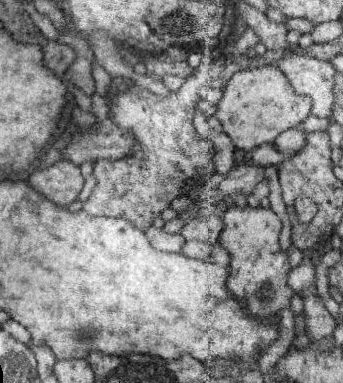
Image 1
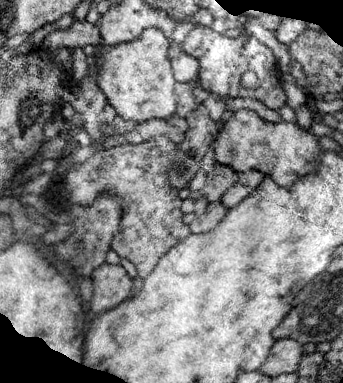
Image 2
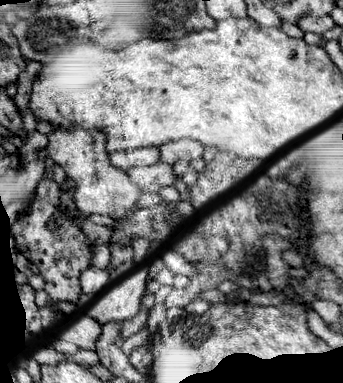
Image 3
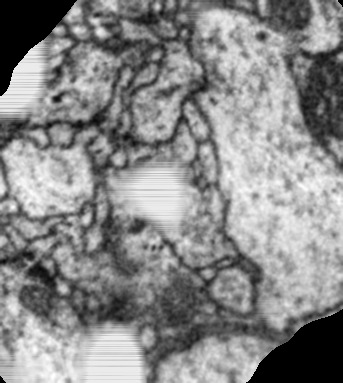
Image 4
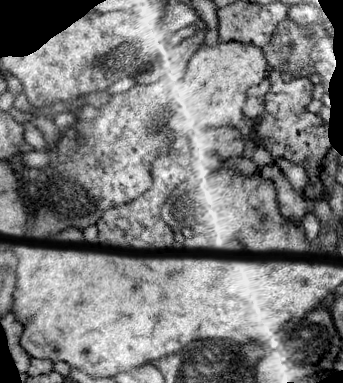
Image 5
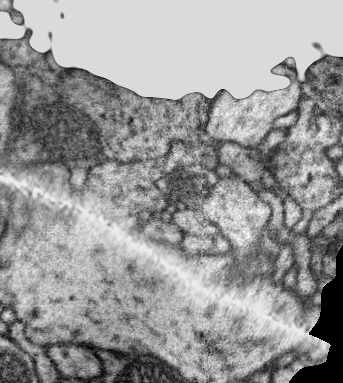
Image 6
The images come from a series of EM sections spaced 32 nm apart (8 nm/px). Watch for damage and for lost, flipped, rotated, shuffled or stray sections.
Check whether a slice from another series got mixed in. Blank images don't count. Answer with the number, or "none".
none

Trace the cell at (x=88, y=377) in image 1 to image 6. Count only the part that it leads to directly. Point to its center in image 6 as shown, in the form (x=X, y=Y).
(x=76, y=360)

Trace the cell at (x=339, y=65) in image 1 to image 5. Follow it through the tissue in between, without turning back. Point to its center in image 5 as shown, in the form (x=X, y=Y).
(x=304, y=14)

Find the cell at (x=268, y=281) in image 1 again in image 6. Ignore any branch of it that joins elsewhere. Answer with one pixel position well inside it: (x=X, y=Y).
(x=232, y=205)

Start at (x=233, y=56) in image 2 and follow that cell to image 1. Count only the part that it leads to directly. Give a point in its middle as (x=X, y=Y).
(x=309, y=175)

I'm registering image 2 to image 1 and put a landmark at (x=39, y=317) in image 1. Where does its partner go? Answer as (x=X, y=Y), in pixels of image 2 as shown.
(x=221, y=369)

